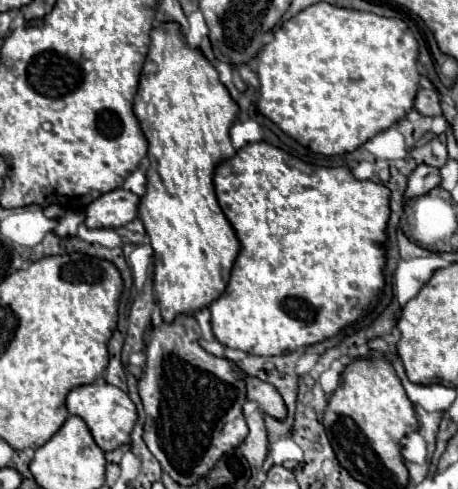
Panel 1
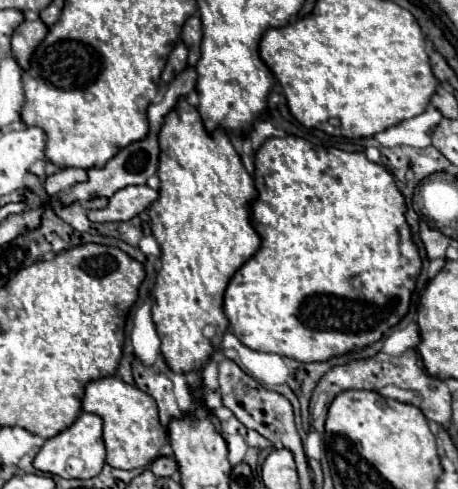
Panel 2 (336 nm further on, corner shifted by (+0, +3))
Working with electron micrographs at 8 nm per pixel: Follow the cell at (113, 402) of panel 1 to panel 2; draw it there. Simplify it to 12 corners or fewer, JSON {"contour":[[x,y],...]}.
{"contour":[[118,376],[81,400],[103,420],[107,464],[145,468],[167,444],[155,400]]}

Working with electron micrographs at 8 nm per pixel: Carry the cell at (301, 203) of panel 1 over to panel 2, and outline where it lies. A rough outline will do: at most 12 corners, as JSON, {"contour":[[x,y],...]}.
{"contour":[[255,152],[261,248],[223,304],[245,346],[377,342],[421,270],[363,152]]}

